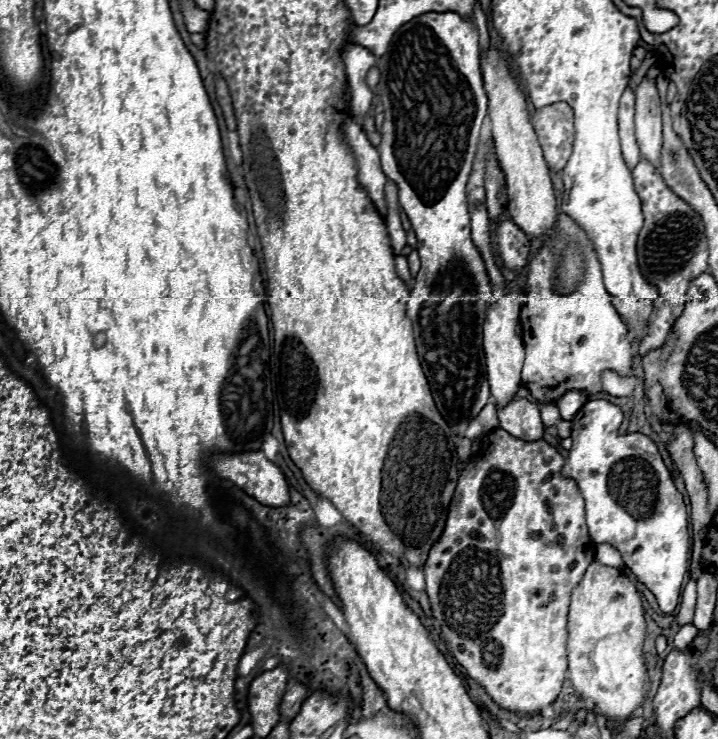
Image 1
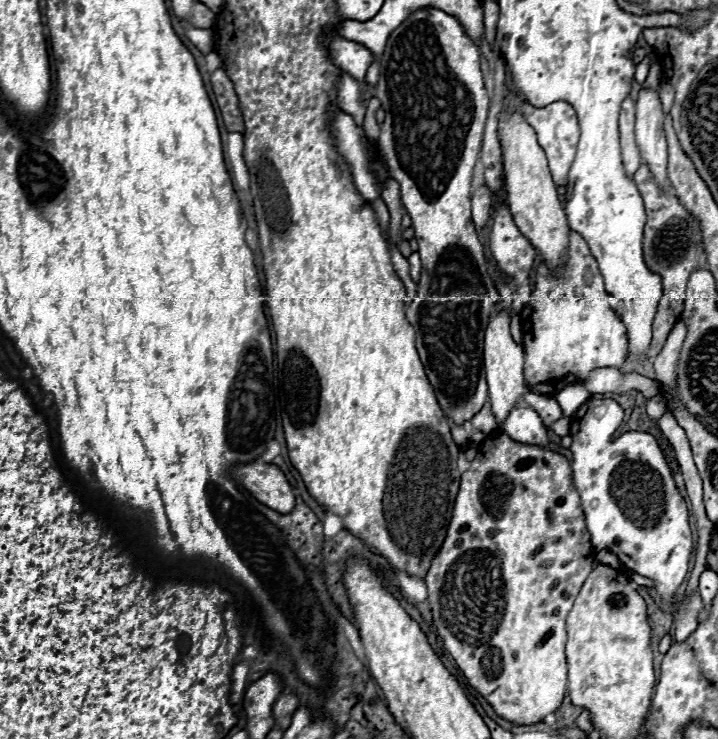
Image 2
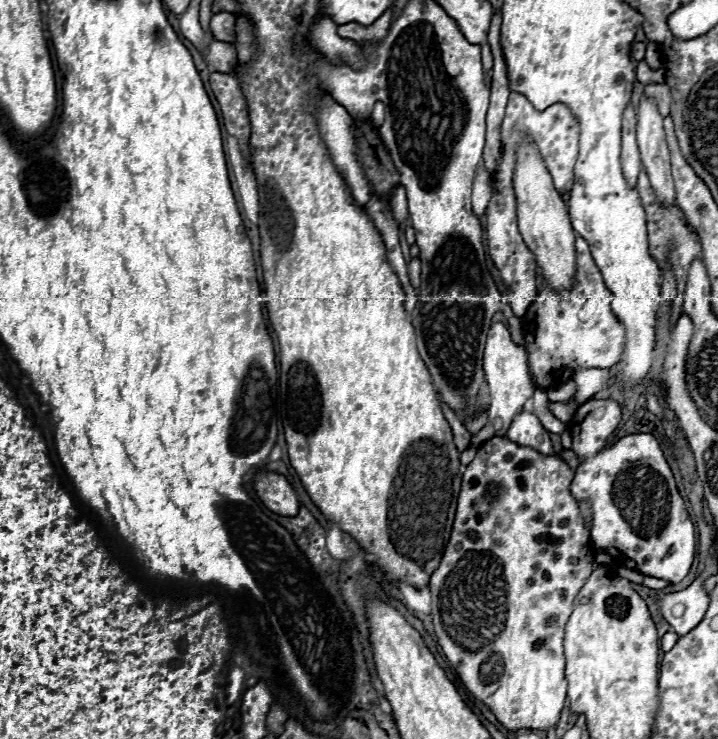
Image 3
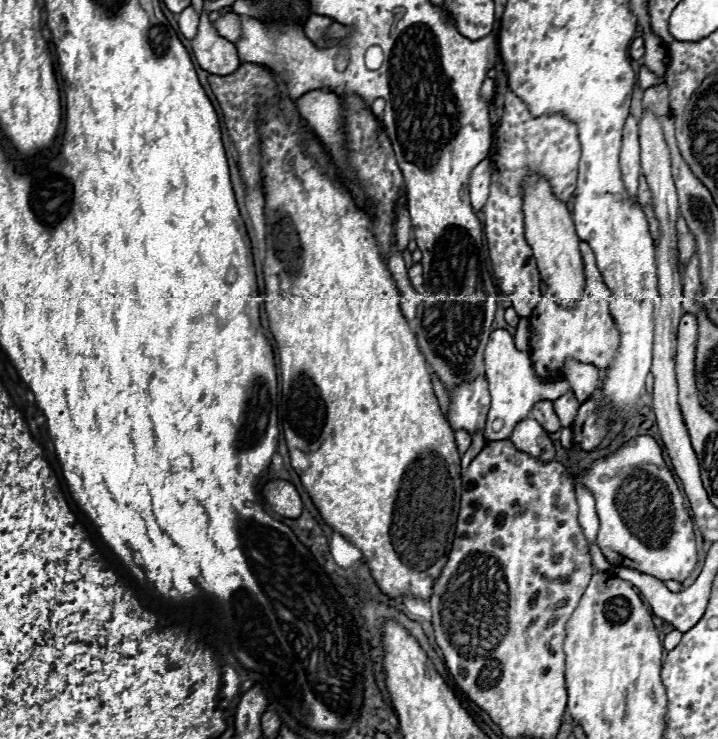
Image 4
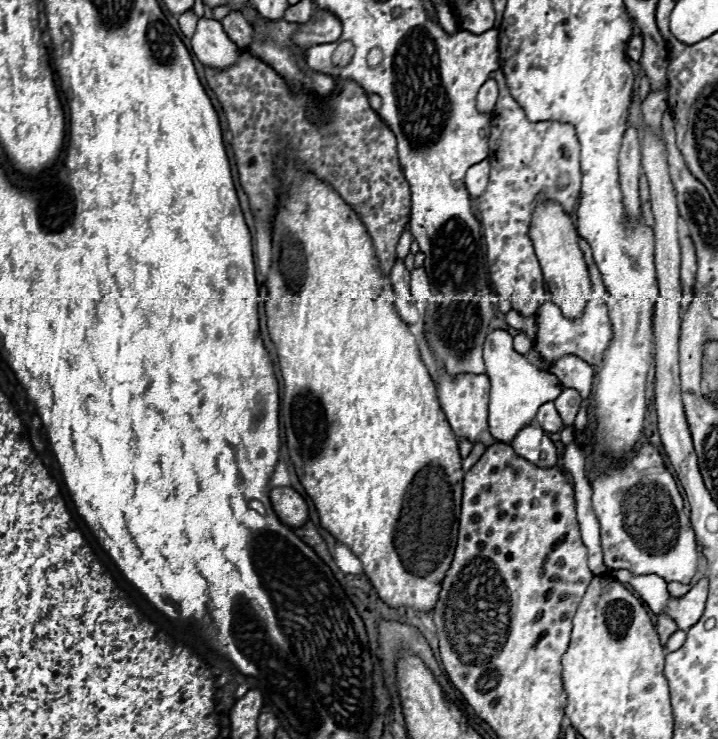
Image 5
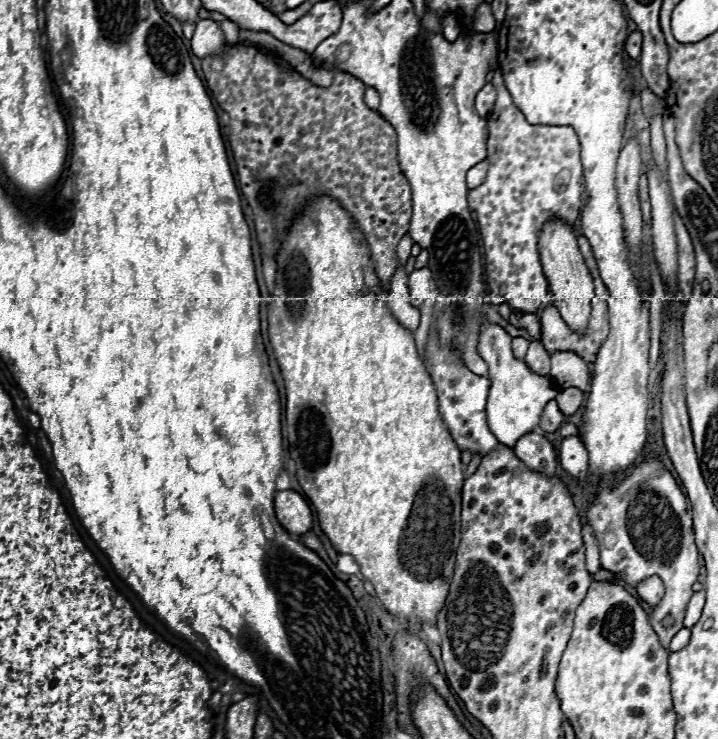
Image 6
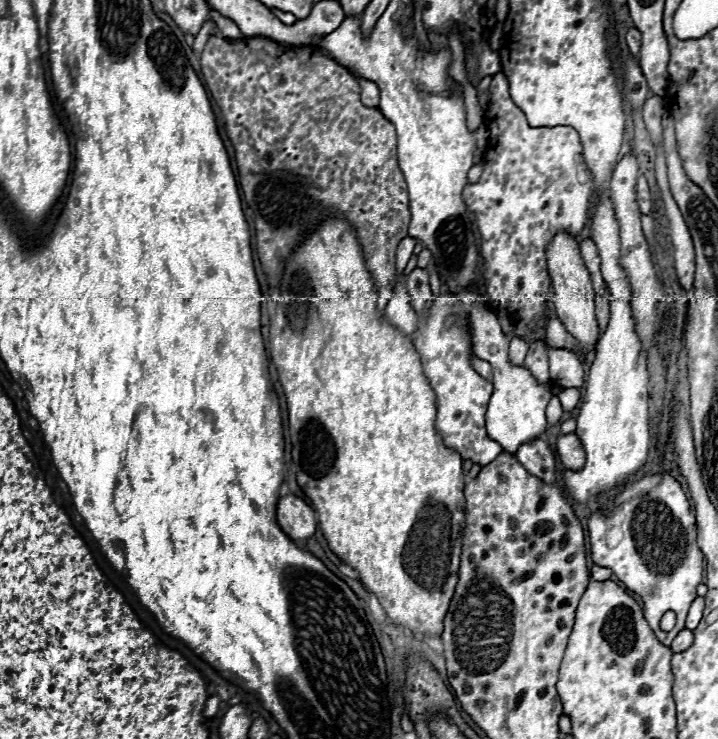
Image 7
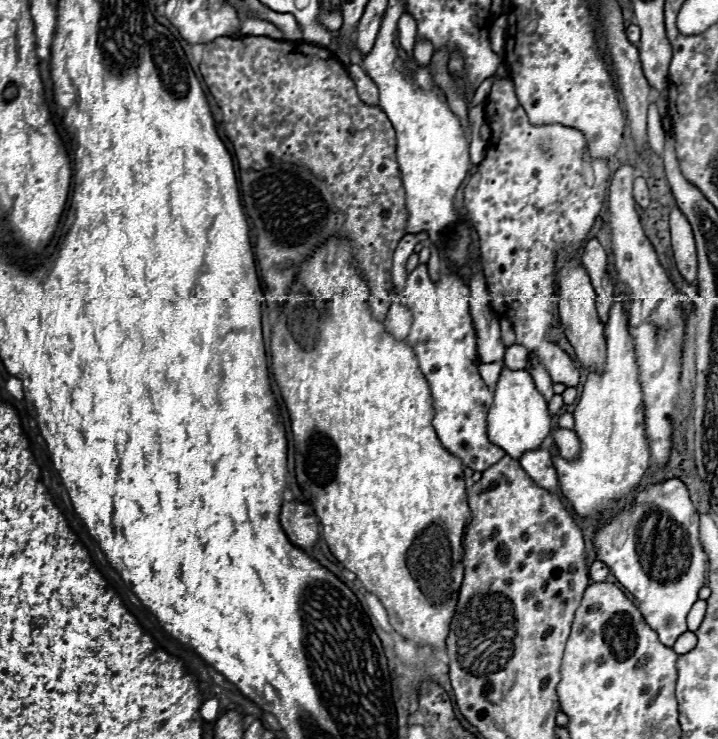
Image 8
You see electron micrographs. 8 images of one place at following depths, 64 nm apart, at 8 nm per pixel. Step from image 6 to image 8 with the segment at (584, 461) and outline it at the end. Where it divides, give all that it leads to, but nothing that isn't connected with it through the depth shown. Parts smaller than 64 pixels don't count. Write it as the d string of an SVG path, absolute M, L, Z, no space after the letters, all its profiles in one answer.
M556 428L552 432L554 440L556 440L556 446L560 448L560 456L562 458L576 458L578 456L578 450L580 450L580 444L578 444L578 438L572 430L564 430L564 428Z

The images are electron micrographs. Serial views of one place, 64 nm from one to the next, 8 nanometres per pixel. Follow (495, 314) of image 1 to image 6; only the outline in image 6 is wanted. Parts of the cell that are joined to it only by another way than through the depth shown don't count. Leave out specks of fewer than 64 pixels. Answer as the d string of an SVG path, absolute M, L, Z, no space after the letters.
M486 324L484 330L480 330L480 340L478 340L478 354L486 360L490 372L488 378L492 382L490 394L488 394L488 404L486 404L486 416L488 416L488 426L490 432L498 438L500 444L514 448L516 442L524 436L536 430L540 424L540 416L544 406L556 398L558 394L558 384L550 376L538 376L532 372L522 360L516 360L512 356L510 348L512 338L500 328L498 324Z

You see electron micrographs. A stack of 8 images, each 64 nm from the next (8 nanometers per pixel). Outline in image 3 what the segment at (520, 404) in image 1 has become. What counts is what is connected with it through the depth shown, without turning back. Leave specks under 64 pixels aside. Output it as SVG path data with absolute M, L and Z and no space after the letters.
M528 410L514 416L506 436L512 442L516 442L518 446L528 446L528 448L532 448L532 450L536 450L540 454L548 454L548 456L554 454L550 434L542 428L540 420Z

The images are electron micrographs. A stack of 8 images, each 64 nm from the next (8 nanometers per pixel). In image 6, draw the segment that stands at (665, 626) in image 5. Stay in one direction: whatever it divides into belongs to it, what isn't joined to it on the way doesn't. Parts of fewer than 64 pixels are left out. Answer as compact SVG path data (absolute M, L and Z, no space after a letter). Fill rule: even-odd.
M652 458L644 460L624 482L602 488L588 508L586 518L598 540L602 568L622 574L632 588L636 582L644 582L644 578L652 576L658 576L664 582L664 598L652 608L650 624L658 634L660 644L668 648L672 636L684 628L684 606L688 606L688 598L694 594L692 584L696 584L700 574L700 556L694 544L692 516L688 514L686 496L674 476L660 462ZM606 532L616 536L616 544L610 548L604 544ZM666 614L674 616L674 626L670 628L662 626Z

